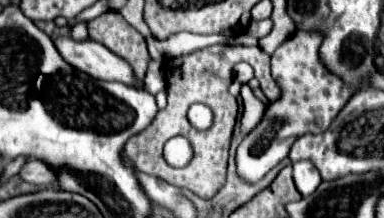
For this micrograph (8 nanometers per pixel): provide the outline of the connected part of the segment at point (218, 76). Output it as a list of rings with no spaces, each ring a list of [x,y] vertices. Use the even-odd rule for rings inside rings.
[[[213,45],[205,47],[199,51],[193,51],[189,55],[179,57],[179,77],[173,77],[173,69],[167,69],[167,109],[159,111],[153,119],[153,123],[141,131],[141,135],[135,135],[129,139],[125,145],[125,155],[133,159],[135,167],[141,173],[159,177],[175,187],[189,189],[197,193],[203,199],[209,199],[215,195],[219,185],[225,179],[225,167],[227,167],[227,151],[229,151],[229,141],[233,133],[237,114],[238,104],[236,97],[229,93],[229,85],[234,80],[233,67],[245,61],[249,63],[254,70],[255,78],[261,83],[261,89],[269,101],[277,101],[281,97],[281,87],[271,75],[271,57],[259,47],[225,47],[225,45]],[[193,103],[203,103],[213,111],[213,125],[208,130],[195,129],[189,119],[187,111]],[[175,135],[185,135],[191,139],[193,145],[193,159],[187,167],[181,169],[171,169],[165,159],[163,159],[163,145],[167,139]]]

